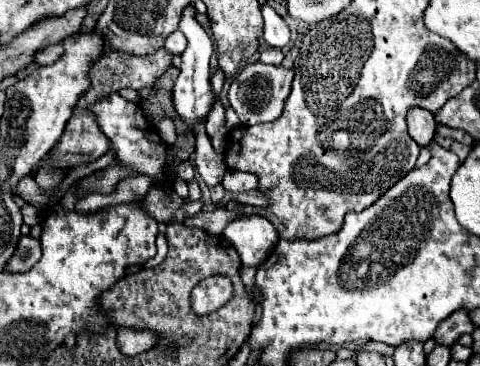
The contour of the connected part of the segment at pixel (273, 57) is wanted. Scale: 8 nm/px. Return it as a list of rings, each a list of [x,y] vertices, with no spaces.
[[[267,48],[267,50],[261,50],[261,54],[259,54],[261,58],[261,62],[265,62],[265,64],[281,64],[281,60],[283,60],[283,52],[281,50],[277,50],[277,48]]]

